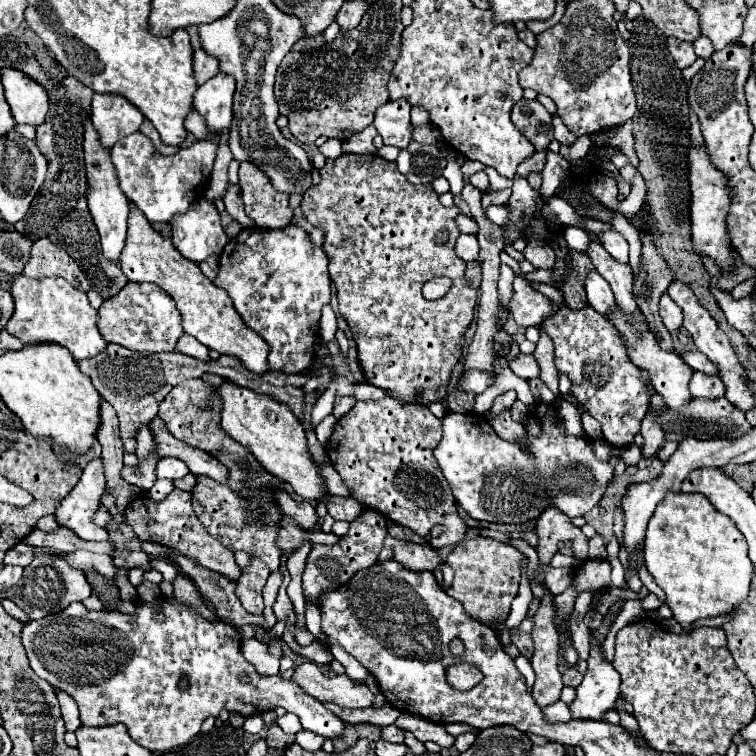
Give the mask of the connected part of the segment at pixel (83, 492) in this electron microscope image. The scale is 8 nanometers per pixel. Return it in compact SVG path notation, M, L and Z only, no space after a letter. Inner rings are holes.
M97 456L85 466L81 480L57 508L57 512L55 512L57 522L61 526L73 530L83 540L97 540L97 542L107 540L109 532L105 532L103 528L97 528L91 522L103 490L105 490L103 460L101 460L101 456Z

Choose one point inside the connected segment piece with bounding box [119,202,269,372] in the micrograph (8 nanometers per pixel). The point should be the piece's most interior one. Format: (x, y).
(148, 256)

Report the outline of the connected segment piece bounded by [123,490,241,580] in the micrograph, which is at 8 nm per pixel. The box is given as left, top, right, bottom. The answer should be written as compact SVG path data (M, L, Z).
M173 490L169 496L165 496L159 502L151 500L151 498L145 498L143 504L137 504L137 506L135 506L135 500L133 500L125 508L123 522L133 528L135 536L141 542L153 542L153 544L167 546L167 548L187 556L195 564L201 564L201 566L205 566L209 570L215 570L215 572L221 572L221 574L225 574L233 580L241 576L241 570L235 564L233 552L229 552L227 548L221 548L221 544L217 544L217 540L213 540L205 532L205 528L201 528L201 522L197 520L193 504L191 504L191 492Z

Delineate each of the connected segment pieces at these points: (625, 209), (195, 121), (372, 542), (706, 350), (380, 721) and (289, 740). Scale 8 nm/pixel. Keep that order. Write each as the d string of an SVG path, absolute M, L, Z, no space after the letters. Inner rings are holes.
M635 178L635 184L633 184L633 190L631 194L619 202L619 206L615 206L621 214L627 214L627 216L635 216L637 210L641 208L641 202L643 202L643 196L645 196L645 184L643 184L643 178Z
M197 110L191 112L191 116L185 118L185 128L187 132L191 132L195 138L207 138L209 136L209 130L205 126L205 120L201 118L201 114Z
M359 524L359 526L349 526L349 532L335 546L313 544L311 554L307 558L307 564L305 564L305 570L303 570L303 594L305 594L305 598L317 602L321 592L333 590L333 588L345 584L355 572L373 566L377 562L381 548L383 548L385 536L387 536L385 524Z
M675 280L675 282L667 288L667 294L681 306L681 310L683 310L683 326L685 326L687 332L691 334L691 338L693 338L697 350L703 352L709 360L713 360L713 362L721 368L721 374L719 374L719 376L721 376L721 380L725 382L725 388L727 388L725 398L727 398L731 404L735 404L735 408L741 408L743 412L749 410L749 408L753 408L753 406L755 406L755 400L753 400L751 390L749 390L747 384L745 384L747 374L745 374L745 370L741 370L741 364L739 364L739 360L737 360L737 356L735 356L735 352L733 352L733 348L731 348L727 336L719 330L719 326L717 326L717 322L711 318L711 314L697 302L695 294L693 294L693 292L687 288L687 284L683 284L683 282L677 282L677 280Z
M333 702L325 704L333 714L341 716L341 720L345 722L363 722L363 724L375 724L375 726L387 726L393 724L393 720L397 720L397 716L401 712L397 712L397 708L385 704L383 708L363 708L363 710L349 710L343 706L337 706Z
M273 726L273 730L267 732L267 744L273 748L285 748L295 742L295 736L287 736L279 726Z

